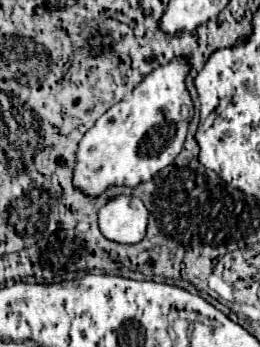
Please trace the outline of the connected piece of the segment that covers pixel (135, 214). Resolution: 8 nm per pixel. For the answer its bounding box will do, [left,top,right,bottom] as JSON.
[98,195,148,245]

